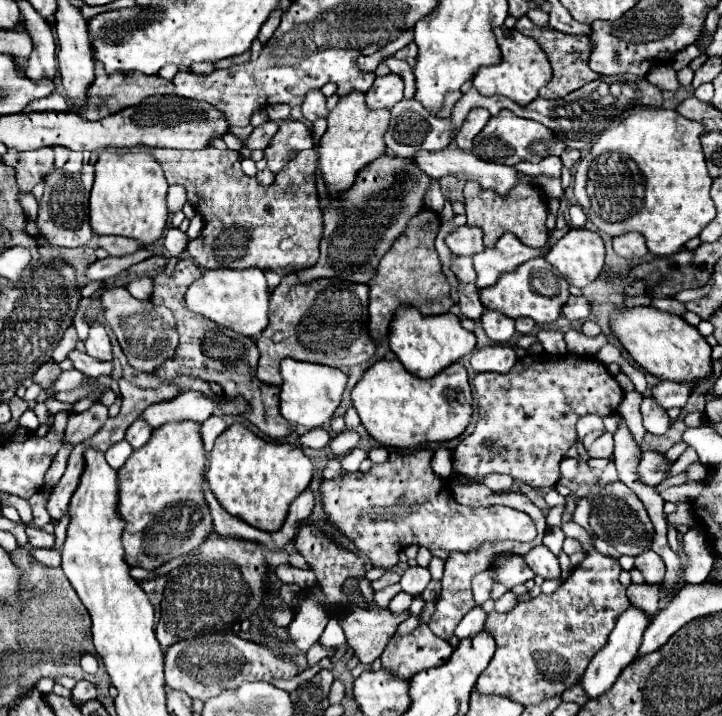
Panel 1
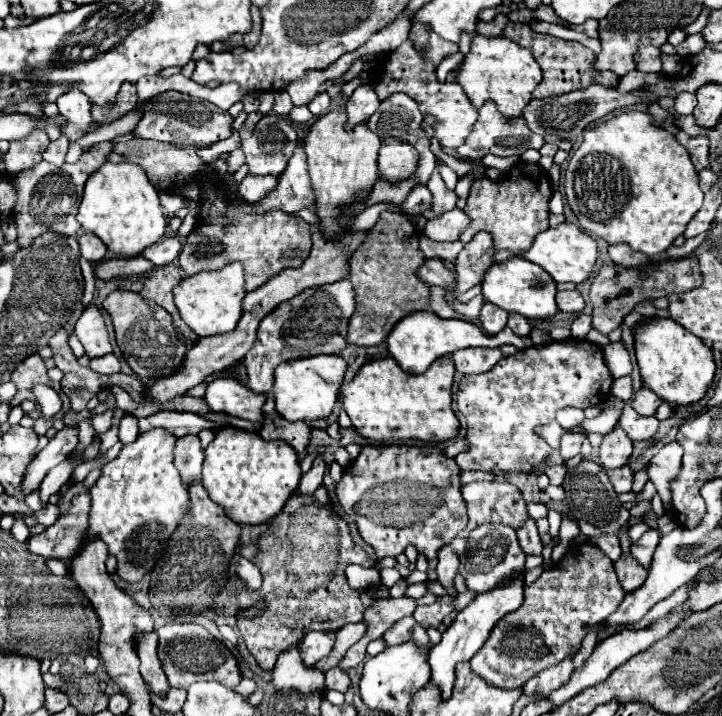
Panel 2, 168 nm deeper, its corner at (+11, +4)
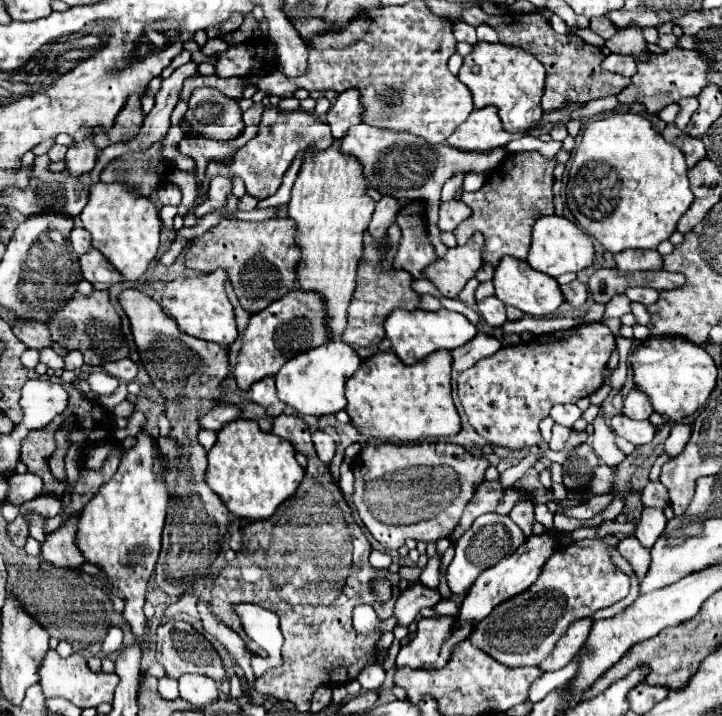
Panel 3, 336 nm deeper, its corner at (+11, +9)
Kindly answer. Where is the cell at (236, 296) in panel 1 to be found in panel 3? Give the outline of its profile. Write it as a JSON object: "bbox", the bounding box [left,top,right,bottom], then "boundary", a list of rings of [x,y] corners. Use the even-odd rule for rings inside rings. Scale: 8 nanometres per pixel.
{"bbox":[161,269,237,347],"boundary":[[[215,269],[213,273],[207,273],[207,275],[201,275],[195,279],[189,279],[189,277],[175,279],[171,283],[167,283],[165,293],[161,297],[161,305],[163,305],[165,313],[177,321],[177,325],[183,333],[227,347],[237,339],[233,305],[225,293],[227,281],[229,281],[229,273],[225,273],[223,269]]]}

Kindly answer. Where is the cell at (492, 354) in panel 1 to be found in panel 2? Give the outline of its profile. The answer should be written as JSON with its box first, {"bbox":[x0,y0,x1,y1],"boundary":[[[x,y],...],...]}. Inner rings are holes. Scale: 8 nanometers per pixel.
{"bbox":[453,348,503,374],"boundary":[[[467,348],[453,352],[455,368],[461,374],[483,374],[503,358],[499,348]]]}

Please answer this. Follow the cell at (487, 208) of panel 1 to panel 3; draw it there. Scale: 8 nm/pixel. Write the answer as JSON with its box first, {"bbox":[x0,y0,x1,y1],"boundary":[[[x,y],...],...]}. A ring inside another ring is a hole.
{"bbox":[453,151,557,265],"boundary":[[[537,151],[509,155],[485,181],[485,185],[475,193],[463,193],[461,201],[471,207],[469,219],[465,219],[453,233],[457,243],[463,245],[475,231],[481,231],[487,239],[483,261],[497,265],[501,257],[511,255],[515,259],[527,259],[531,247],[533,223],[553,213],[553,169],[557,161],[545,159]]]}

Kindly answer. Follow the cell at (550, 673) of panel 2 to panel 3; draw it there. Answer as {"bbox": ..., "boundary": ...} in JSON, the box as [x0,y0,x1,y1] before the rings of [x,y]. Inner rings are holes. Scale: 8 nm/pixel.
{"bbox":[541,619,591,671],"boundary":[[[581,619],[577,623],[573,623],[567,633],[561,637],[561,641],[555,645],[555,649],[551,651],[551,655],[541,661],[541,671],[559,671],[563,669],[577,653],[579,649],[585,645],[585,639],[589,637],[589,627],[591,627],[591,619]]]}

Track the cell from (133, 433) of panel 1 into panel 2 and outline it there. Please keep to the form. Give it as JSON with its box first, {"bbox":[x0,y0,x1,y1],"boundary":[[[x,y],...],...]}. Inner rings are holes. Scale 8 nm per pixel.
{"bbox":[139,410,217,436],"boundary":[[[161,410],[157,414],[151,414],[151,416],[139,420],[139,430],[141,432],[151,430],[151,428],[165,428],[171,434],[183,436],[185,432],[199,434],[203,428],[217,428],[217,424],[205,420],[199,414],[185,414],[185,412],[181,414],[181,412],[165,412],[165,410]]]}

